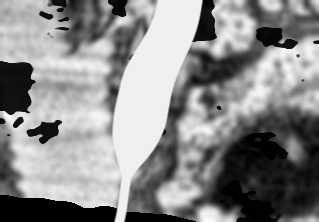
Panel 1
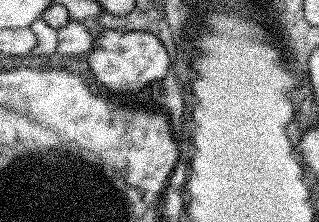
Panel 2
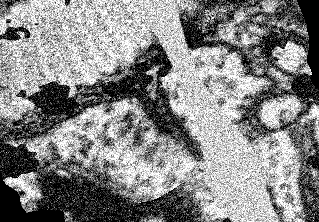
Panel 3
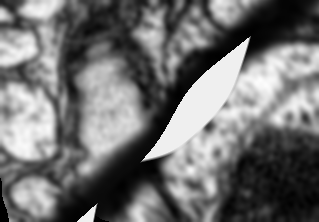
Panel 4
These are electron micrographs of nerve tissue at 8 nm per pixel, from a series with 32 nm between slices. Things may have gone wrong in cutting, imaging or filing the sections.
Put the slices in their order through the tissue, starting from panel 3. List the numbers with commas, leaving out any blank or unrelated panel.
3, 1, 2, 4

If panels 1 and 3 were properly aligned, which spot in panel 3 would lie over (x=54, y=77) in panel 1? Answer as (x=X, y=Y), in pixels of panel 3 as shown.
(x=75, y=31)

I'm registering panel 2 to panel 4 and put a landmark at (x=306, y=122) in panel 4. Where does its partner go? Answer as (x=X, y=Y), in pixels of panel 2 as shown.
(x=16, y=142)

